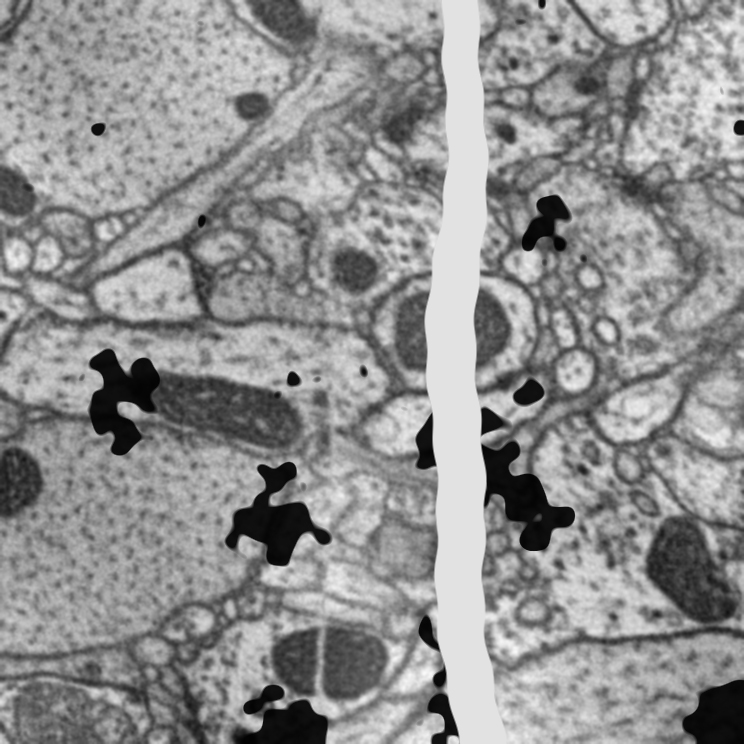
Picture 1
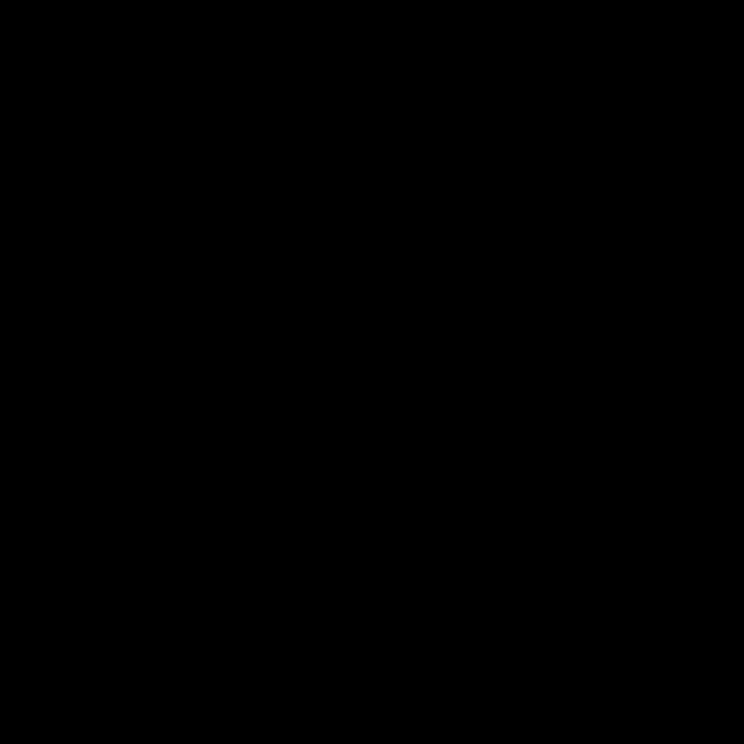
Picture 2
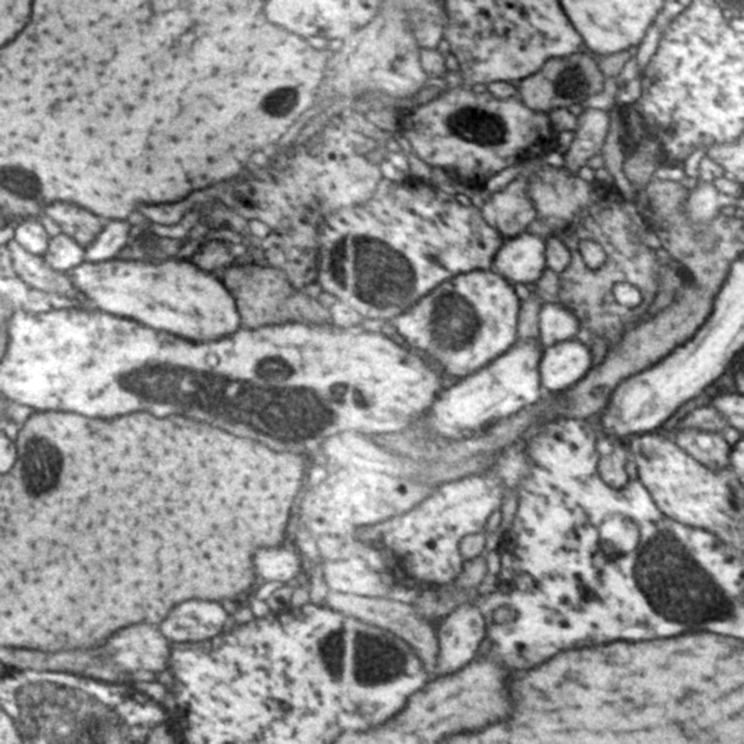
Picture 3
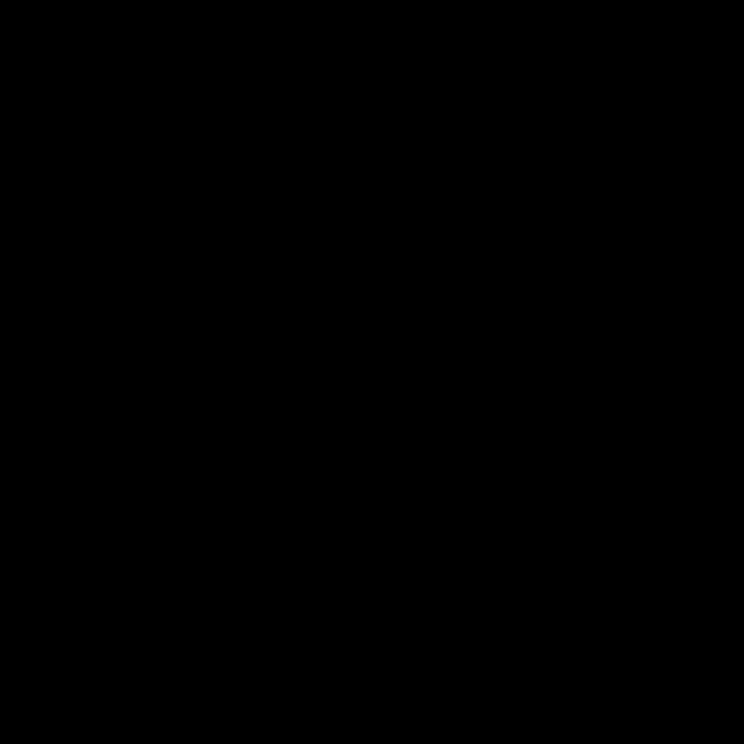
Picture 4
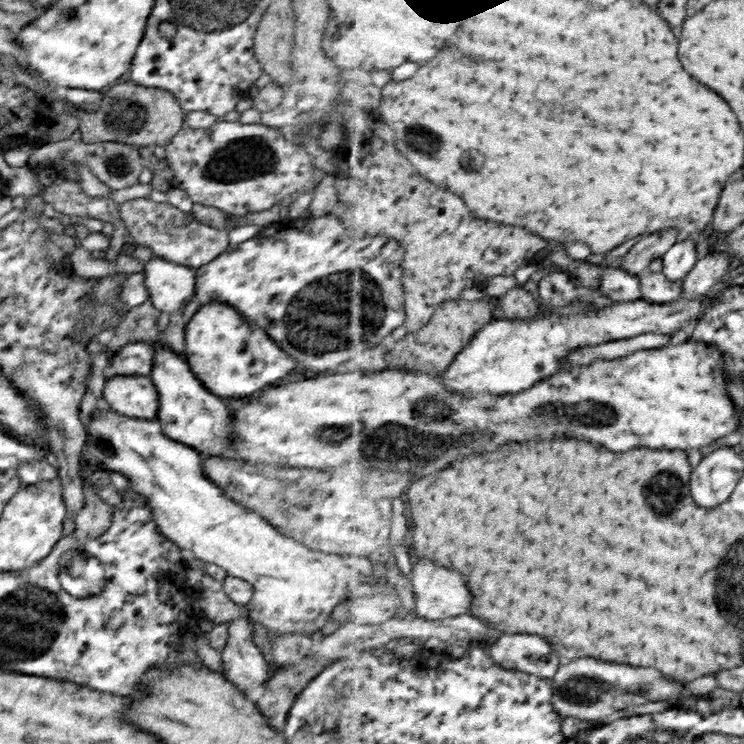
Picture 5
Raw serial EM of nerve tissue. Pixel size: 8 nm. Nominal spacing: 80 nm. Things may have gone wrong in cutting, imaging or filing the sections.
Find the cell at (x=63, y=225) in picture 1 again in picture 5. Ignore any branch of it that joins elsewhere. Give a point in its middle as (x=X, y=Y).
(x=650, y=248)

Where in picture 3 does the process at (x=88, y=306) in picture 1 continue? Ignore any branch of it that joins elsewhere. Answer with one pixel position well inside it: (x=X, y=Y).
(x=34, y=270)

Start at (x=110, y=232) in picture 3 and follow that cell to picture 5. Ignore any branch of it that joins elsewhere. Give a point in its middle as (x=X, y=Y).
(x=615, y=284)

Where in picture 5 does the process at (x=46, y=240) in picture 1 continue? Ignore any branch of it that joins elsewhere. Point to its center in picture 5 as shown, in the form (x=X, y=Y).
(x=654, y=287)

